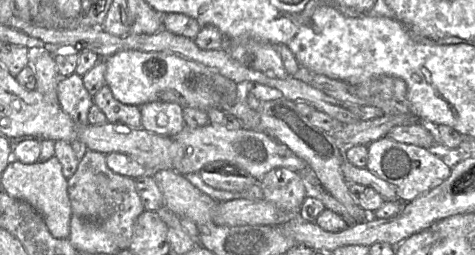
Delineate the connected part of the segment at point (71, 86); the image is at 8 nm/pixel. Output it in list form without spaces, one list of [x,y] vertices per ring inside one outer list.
[[[74,72],[67,77],[60,78],[56,93],[62,110],[78,127],[89,124],[88,112],[94,100],[85,88],[82,76]]]

